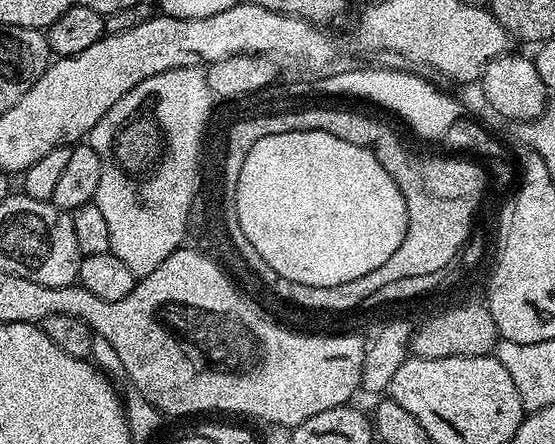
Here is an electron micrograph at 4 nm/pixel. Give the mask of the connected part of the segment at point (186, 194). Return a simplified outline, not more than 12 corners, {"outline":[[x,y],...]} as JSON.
{"outline":[[203,67],[166,70],[92,128],[94,203],[137,277],[183,245]]}

